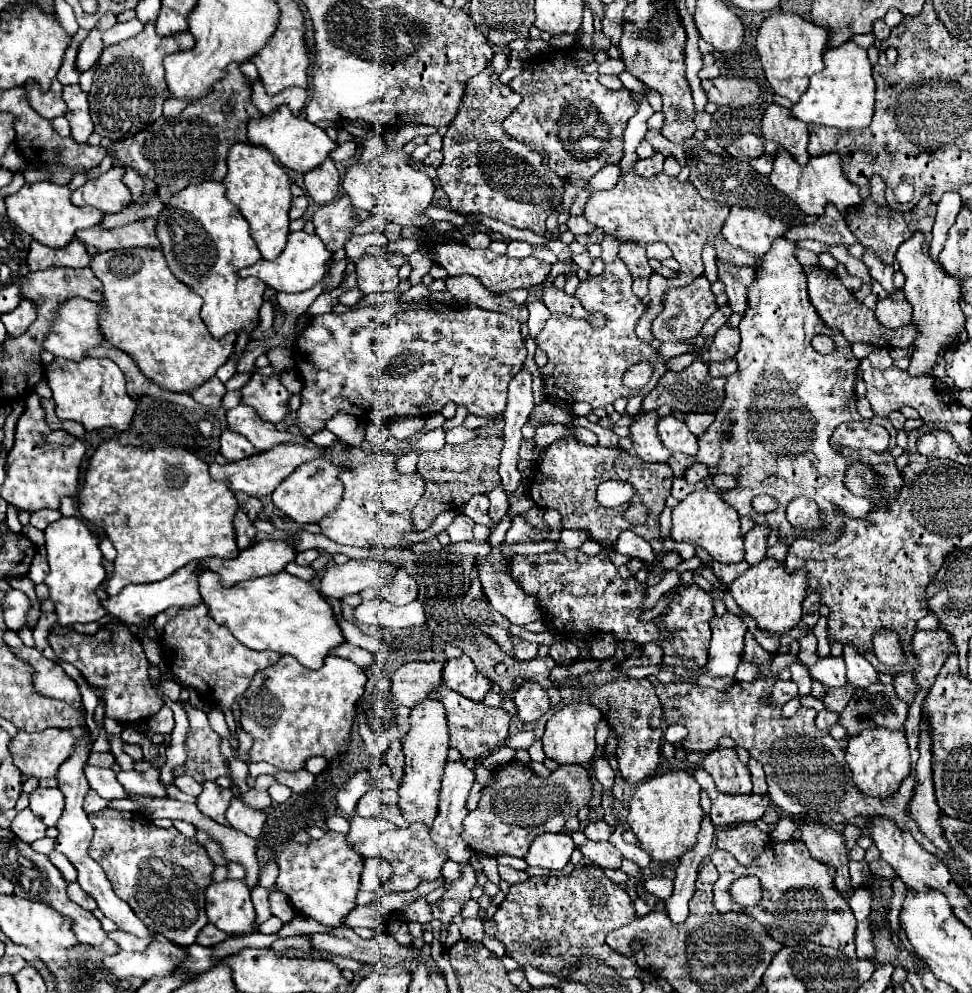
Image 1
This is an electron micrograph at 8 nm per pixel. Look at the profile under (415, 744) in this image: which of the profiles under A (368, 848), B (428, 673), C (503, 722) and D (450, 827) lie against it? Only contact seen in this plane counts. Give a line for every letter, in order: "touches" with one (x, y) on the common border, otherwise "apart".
A: touches (422, 822)
B: touches (420, 699)
C: touches (447, 716)
D: touches (439, 794)

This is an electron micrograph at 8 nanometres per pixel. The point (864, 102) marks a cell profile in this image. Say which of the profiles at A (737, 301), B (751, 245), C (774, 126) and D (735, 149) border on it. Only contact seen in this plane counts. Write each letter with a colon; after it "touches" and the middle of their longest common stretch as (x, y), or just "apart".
A: apart
B: apart
C: touches (798, 118)
D: apart

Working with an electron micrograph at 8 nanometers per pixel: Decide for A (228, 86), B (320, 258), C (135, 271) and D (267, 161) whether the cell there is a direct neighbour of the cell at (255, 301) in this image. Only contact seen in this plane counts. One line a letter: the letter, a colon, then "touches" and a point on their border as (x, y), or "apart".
A: touches (192, 183)
B: touches (251, 277)
C: touches (197, 293)
D: touches (243, 217)

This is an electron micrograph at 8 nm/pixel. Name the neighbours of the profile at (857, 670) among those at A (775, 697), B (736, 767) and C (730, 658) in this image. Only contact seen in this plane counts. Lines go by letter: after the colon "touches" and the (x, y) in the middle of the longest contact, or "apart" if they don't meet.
A: apart
B: apart
C: apart

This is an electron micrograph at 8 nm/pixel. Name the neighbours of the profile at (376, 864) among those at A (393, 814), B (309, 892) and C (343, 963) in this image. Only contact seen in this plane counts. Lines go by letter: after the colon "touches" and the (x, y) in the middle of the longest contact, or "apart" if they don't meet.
A: apart
B: touches (361, 874)
C: apart

